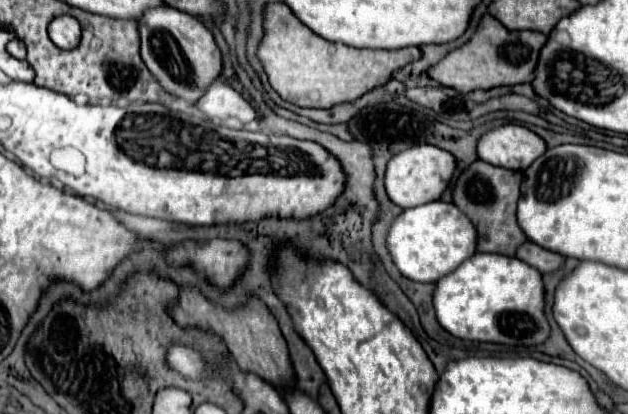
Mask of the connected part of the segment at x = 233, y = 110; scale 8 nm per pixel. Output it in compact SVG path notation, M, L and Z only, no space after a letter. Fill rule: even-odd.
M217 81L207 89L207 95L199 99L197 109L203 111L207 117L219 117L219 119L229 119L235 117L241 123L251 123L257 113L251 107L251 103L237 93L233 87Z

